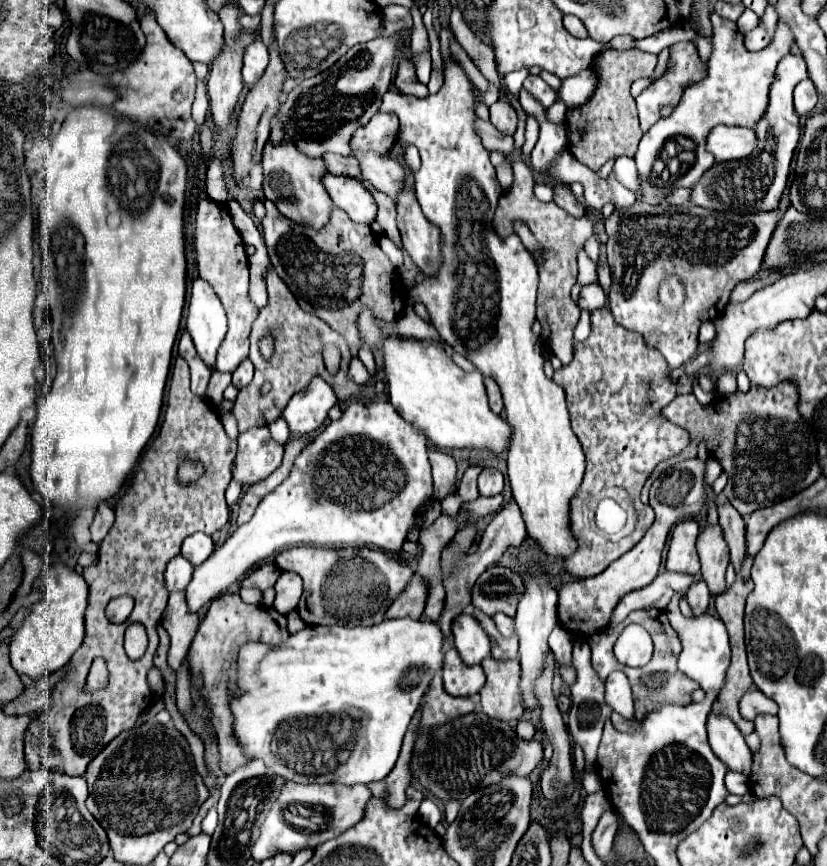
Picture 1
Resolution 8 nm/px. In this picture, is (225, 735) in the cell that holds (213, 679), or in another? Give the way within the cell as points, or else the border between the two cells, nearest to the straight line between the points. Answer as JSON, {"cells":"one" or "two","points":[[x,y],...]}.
{"cells":"one","points":[[220,706]]}

